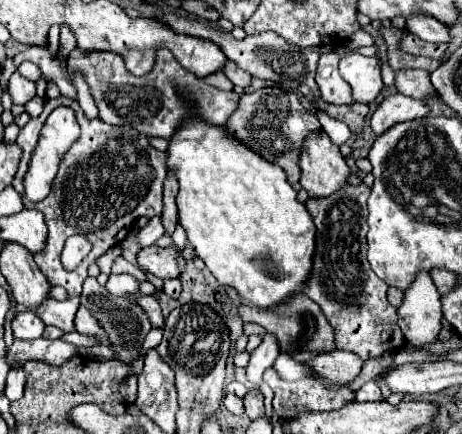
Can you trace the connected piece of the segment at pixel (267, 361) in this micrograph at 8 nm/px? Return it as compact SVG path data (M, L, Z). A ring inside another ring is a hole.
M266 334L262 344L252 352L250 362L246 366L246 376L252 384L262 384L262 374L266 368L270 368L274 364L274 360L280 354L280 346L278 346L278 338L274 334Z

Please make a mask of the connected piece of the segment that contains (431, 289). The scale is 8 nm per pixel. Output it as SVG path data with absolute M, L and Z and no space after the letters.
M430 272L416 274L410 290L404 292L402 306L398 308L398 326L408 342L420 346L436 342L442 320L442 300Z

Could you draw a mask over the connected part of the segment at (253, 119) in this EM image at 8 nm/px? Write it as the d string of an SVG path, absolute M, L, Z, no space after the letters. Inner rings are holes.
M268 86L256 92L244 94L240 98L238 108L224 124L224 128L232 138L252 148L258 156L280 166L288 176L288 182L294 184L300 180L298 154L302 148L302 140L306 138L306 134L320 130L320 122L316 114L308 110L298 96L294 96L294 92L286 92L278 86Z

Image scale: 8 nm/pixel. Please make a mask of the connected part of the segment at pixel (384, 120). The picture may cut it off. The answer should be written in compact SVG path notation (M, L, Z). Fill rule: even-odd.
M390 94L372 114L370 126L376 136L386 132L390 126L398 122L408 122L416 118L424 118L430 114L430 106L426 100L416 100L404 94Z

